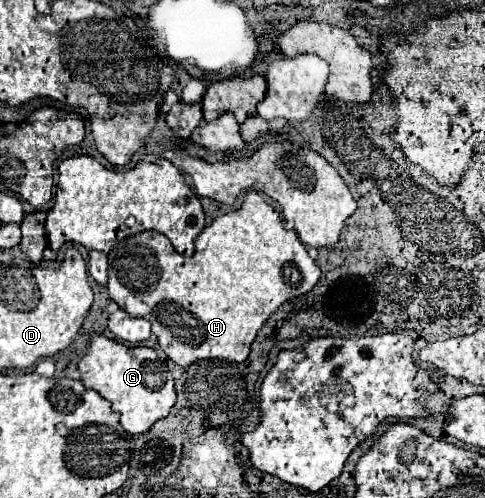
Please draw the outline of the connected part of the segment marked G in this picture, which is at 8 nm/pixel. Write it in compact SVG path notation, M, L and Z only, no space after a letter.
M97 334L91 338L91 352L85 354L79 362L79 374L87 388L97 390L113 404L113 410L121 416L121 426L129 434L147 432L157 420L167 418L175 404L173 376L153 348L127 348L121 342Z

